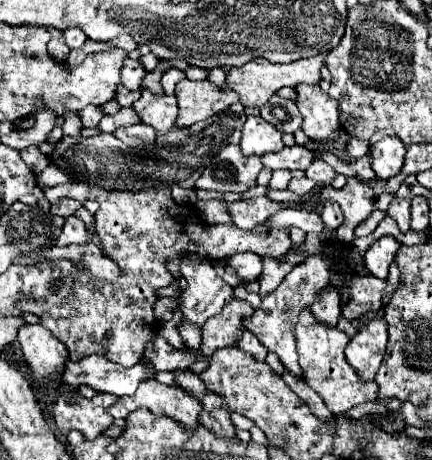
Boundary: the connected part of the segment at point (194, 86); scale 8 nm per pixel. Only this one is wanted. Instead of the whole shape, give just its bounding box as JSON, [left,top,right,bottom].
[175,79,239,127]

